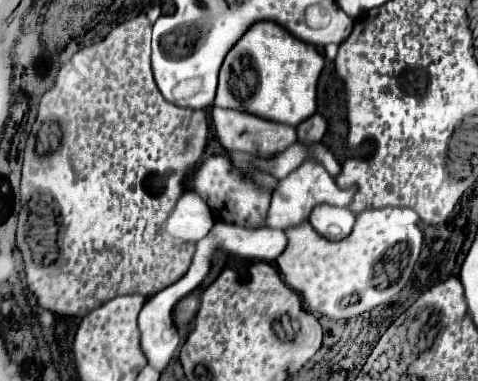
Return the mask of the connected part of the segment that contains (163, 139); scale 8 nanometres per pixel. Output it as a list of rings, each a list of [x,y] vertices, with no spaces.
[[[136,16],[132,20],[126,20],[122,24],[118,24],[104,40],[100,40],[98,44],[90,44],[80,48],[58,72],[56,76],[56,84],[54,88],[50,88],[38,106],[38,116],[34,120],[32,132],[26,140],[26,148],[24,148],[24,166],[22,166],[22,184],[20,190],[24,194],[24,200],[28,200],[32,194],[48,194],[54,198],[56,206],[58,206],[58,258],[48,264],[48,266],[40,266],[30,262],[28,258],[24,260],[26,264],[26,284],[28,290],[36,296],[38,306],[42,306],[44,310],[50,310],[52,314],[58,316],[84,316],[86,312],[98,308],[100,304],[106,304],[108,300],[122,296],[122,294],[144,294],[144,298],[154,296],[156,292],[164,290],[164,286],[174,284],[176,280],[180,280],[188,266],[190,260],[194,256],[194,244],[184,244],[184,246],[174,246],[174,244],[162,244],[160,240],[160,228],[164,224],[164,220],[168,218],[168,214],[172,212],[172,208],[176,206],[176,200],[182,196],[184,192],[184,182],[190,174],[190,168],[200,160],[204,146],[206,146],[206,134],[208,134],[208,122],[206,122],[206,114],[204,110],[190,110],[190,108],[180,108],[176,104],[170,104],[160,90],[156,88],[154,76],[152,76],[152,66],[150,66],[150,22],[146,16]]]

